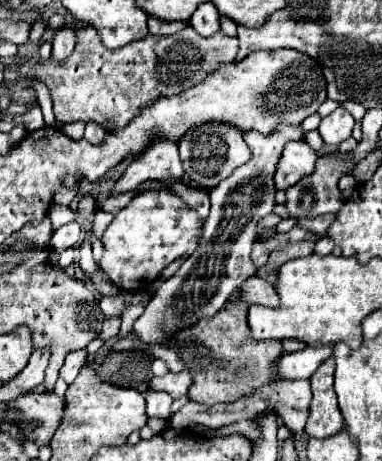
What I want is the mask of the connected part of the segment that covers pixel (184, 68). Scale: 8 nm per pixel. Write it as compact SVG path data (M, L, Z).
M192 25L170 35L138 39L120 49L106 49L92 27L80 27L76 31L74 53L64 63L38 63L26 59L20 65L20 73L32 79L40 79L48 85L54 101L56 121L62 125L74 121L96 121L106 131L124 127L140 107L152 103L160 95L178 95L196 83L200 83L218 63L230 63L236 59L238 39L214 33L202 37Z

